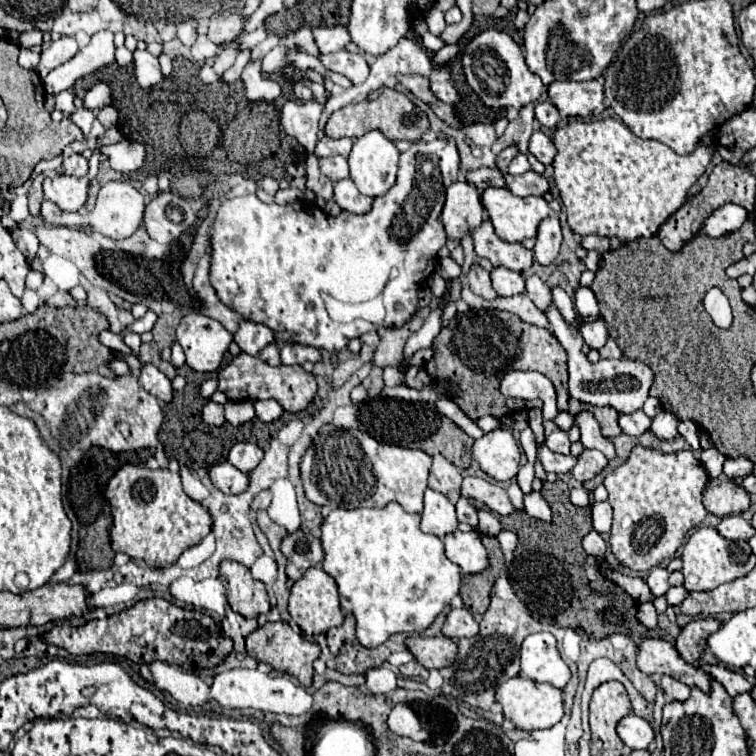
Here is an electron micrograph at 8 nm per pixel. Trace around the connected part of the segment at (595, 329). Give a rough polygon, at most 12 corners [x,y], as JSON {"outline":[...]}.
{"outline":[[580,319],[580,333],[590,349],[604,347],[608,331],[604,319],[588,325]]}

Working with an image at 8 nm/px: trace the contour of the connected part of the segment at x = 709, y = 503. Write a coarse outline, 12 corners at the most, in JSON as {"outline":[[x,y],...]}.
{"outline":[[708,479],[702,503],[726,517],[746,511],[750,497],[738,483]]}

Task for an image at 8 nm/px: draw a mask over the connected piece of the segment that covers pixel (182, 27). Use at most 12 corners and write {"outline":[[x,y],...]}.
{"outline":[[181,23],[177,37],[188,47],[197,39],[194,25]]}

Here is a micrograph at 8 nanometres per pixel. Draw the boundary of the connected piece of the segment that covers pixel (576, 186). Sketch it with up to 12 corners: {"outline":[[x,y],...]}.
{"outline":[[620,119],[556,129],[580,235],[652,237],[714,147],[678,155]]}

